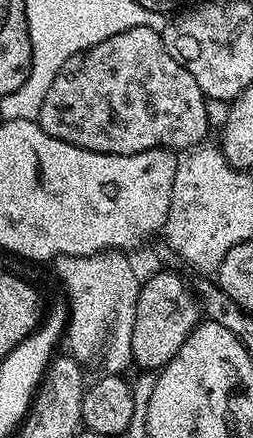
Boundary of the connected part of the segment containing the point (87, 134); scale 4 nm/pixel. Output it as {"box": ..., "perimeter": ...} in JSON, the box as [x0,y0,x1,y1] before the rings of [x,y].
{"box":[38,27,208,155],"perimeter":[[[129,27],[77,55],[57,71],[45,103],[41,103],[38,123],[53,139],[73,143],[79,149],[109,155],[137,155],[150,149],[187,151],[198,146],[207,133],[208,98],[203,96],[197,79],[169,55],[160,30]]]}

